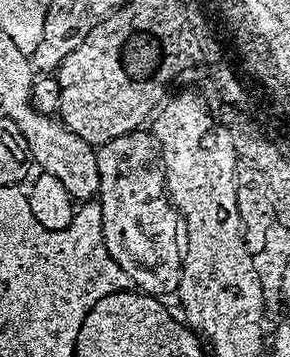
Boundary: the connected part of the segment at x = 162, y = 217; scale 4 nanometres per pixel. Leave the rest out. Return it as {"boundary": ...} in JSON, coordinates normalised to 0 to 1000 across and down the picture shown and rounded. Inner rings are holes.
{"boundary":[[[517,370],[434,373],[376,401],[338,409],[334,473],[341,479],[341,535],[334,560],[355,605],[355,667],[376,714],[445,770],[455,801],[483,821],[521,832],[572,835],[572,821],[614,824],[624,782],[624,611],[617,588],[590,571],[576,549],[576,499],[562,490],[562,457],[548,409]]]}

